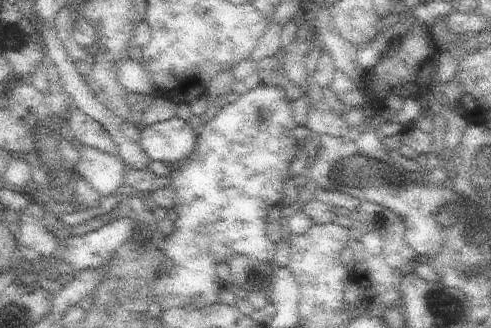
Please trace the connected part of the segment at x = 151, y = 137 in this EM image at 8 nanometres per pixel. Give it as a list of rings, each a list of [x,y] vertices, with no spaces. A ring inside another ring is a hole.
[[[168,118],[158,124],[142,126],[140,146],[150,162],[166,162],[168,166],[190,158],[198,146],[198,130],[180,118]]]

